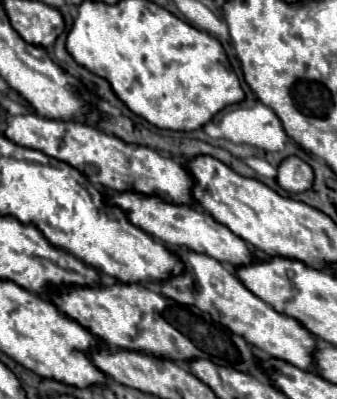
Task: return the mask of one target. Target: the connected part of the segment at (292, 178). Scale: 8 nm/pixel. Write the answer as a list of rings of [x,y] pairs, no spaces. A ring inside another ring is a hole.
[[[288,157],[278,167],[278,185],[288,193],[304,193],[314,183],[314,173],[308,163],[298,157]]]

